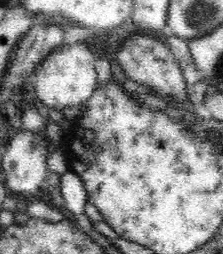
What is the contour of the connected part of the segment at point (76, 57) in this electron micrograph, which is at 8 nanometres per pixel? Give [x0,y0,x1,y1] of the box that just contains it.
[30,42,98,109]

